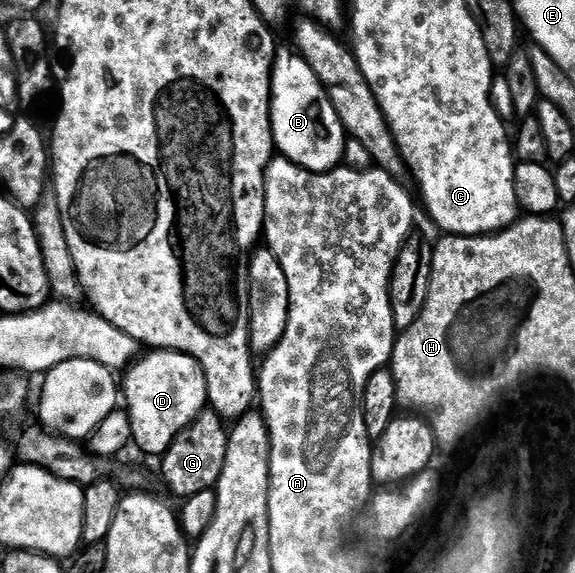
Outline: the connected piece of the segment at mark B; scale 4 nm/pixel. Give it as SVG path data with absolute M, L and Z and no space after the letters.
M277 48L276 62L272 65L272 138L279 156L309 169L312 173L326 173L335 169L344 160L344 142L346 134L344 125L338 119L338 111L334 111L334 103L330 103L324 85L314 75L310 63L296 52L295 48Z

